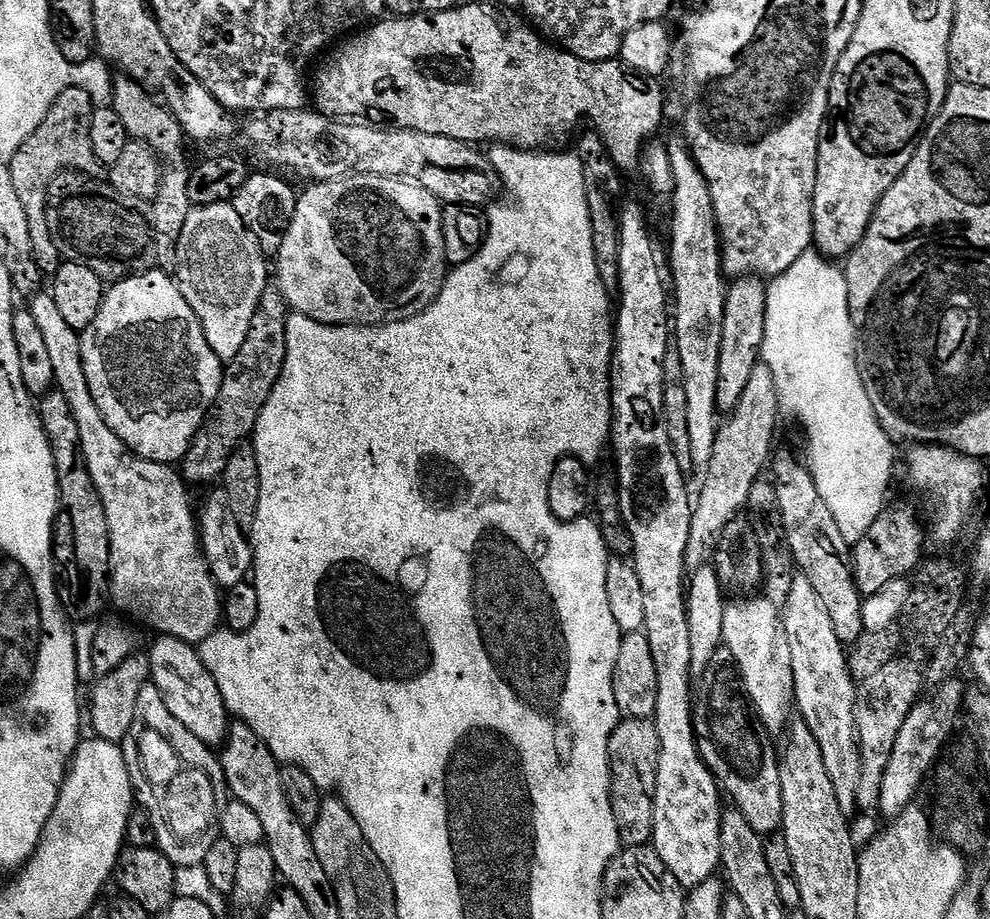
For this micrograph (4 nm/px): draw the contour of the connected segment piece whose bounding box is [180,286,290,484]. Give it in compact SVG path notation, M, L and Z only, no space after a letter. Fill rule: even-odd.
M269 286L260 299L260 309L256 311L256 317L252 323L252 329L248 335L248 341L244 349L240 351L238 365L240 373L233 380L225 379L220 386L220 398L216 402L214 415L209 424L202 428L189 448L187 455L180 464L181 477L187 482L202 484L204 482L219 481L228 466L233 453L237 451L255 433L256 422L264 403L270 398L274 386L279 382L284 372L284 359L288 353L288 318L290 309L284 295L280 293L279 287Z

